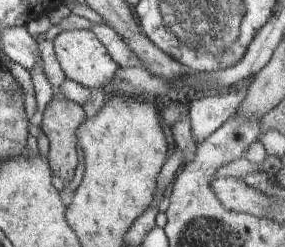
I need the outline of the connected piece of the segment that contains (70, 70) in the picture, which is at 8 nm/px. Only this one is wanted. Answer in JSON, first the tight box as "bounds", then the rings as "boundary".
{"bounds":[52,29,119,89],"boundary":[[[89,29],[63,30],[52,41],[55,57],[66,78],[93,89],[106,89],[115,77],[119,65],[109,56],[107,49],[97,39],[97,35]]]}

